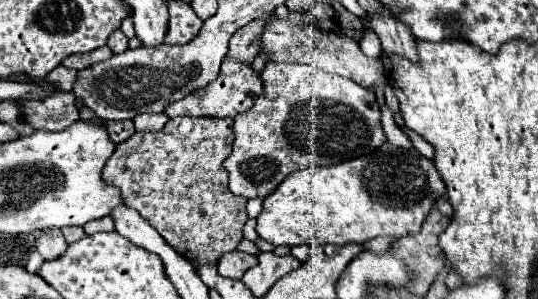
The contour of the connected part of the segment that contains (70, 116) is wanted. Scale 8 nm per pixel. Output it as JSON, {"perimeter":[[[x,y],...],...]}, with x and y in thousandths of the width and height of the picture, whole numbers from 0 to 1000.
{"perimeter":[[[100,308],[82,334],[41,334],[41,375],[56,395],[63,428],[115,435],[145,401],[141,321],[134,308]]]}

